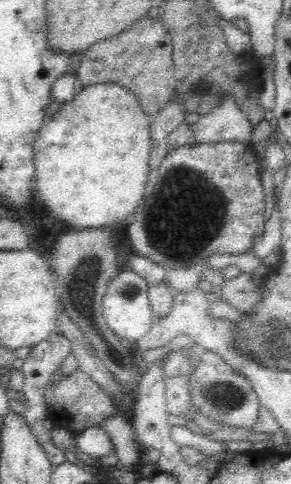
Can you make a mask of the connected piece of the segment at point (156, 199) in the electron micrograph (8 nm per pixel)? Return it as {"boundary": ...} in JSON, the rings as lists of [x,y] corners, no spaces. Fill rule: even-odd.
{"boundary":[[[219,142],[219,143],[192,143],[182,145],[170,149],[166,156],[162,159],[160,168],[157,172],[156,188],[152,194],[146,198],[146,202],[142,202],[144,206],[136,210],[136,222],[125,224],[127,227],[126,234],[135,253],[149,258],[152,262],[162,265],[166,269],[172,267],[187,267],[199,264],[199,260],[208,260],[213,254],[244,254],[250,253],[255,243],[260,240],[261,234],[264,232],[264,205],[266,204],[266,196],[264,195],[264,187],[260,181],[261,160],[257,156],[254,147],[250,143],[242,142]]]}

